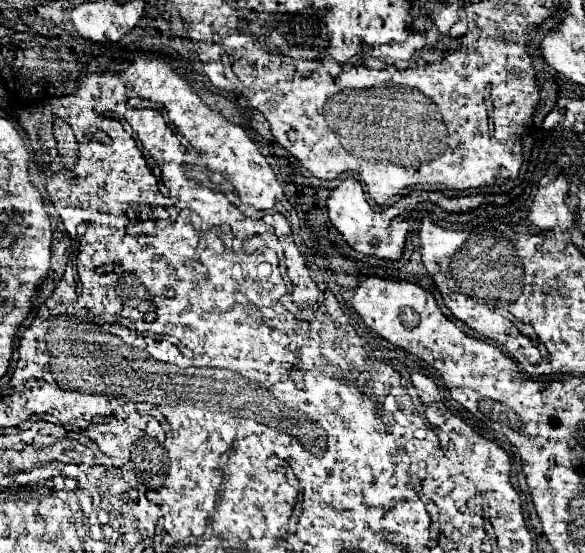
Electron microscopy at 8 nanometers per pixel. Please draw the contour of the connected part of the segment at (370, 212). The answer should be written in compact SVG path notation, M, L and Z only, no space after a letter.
M350 176L350 178L342 180L338 188L330 190L326 208L330 214L330 222L338 228L338 232L346 238L346 242L354 250L358 250L366 256L378 256L384 260L400 258L406 234L408 234L408 216L410 216L410 200L408 198L402 198L400 202L390 206L390 210L378 212L368 204L362 184L354 176Z

